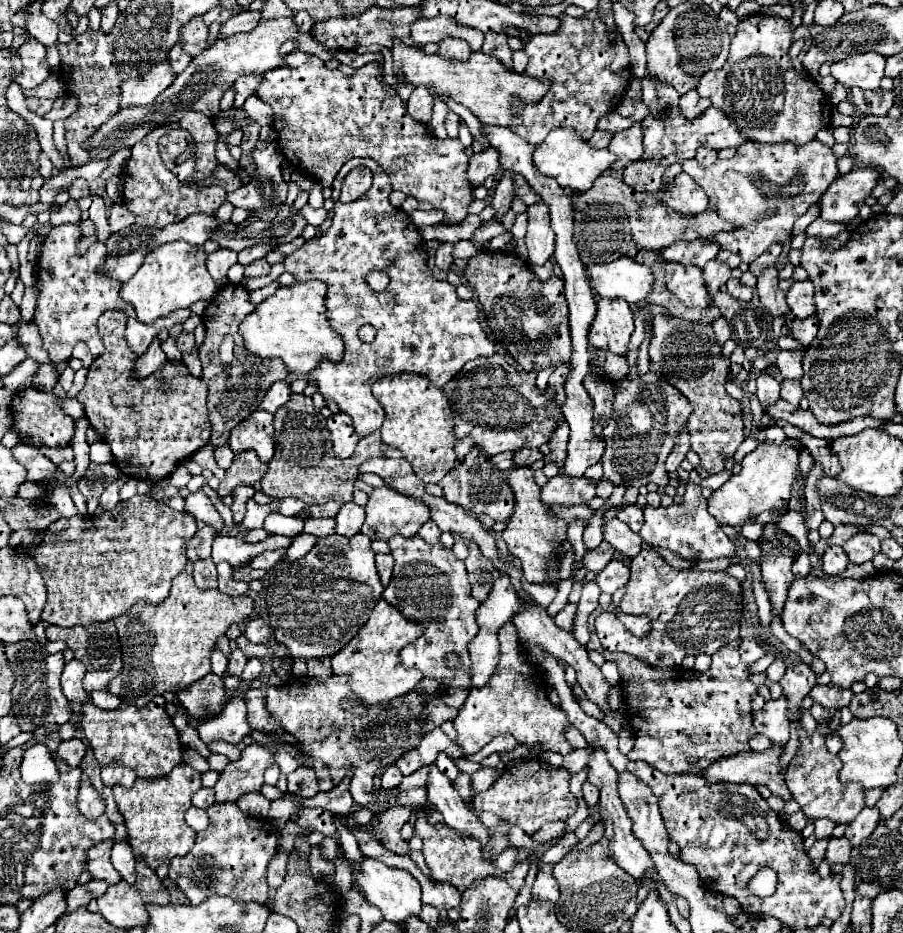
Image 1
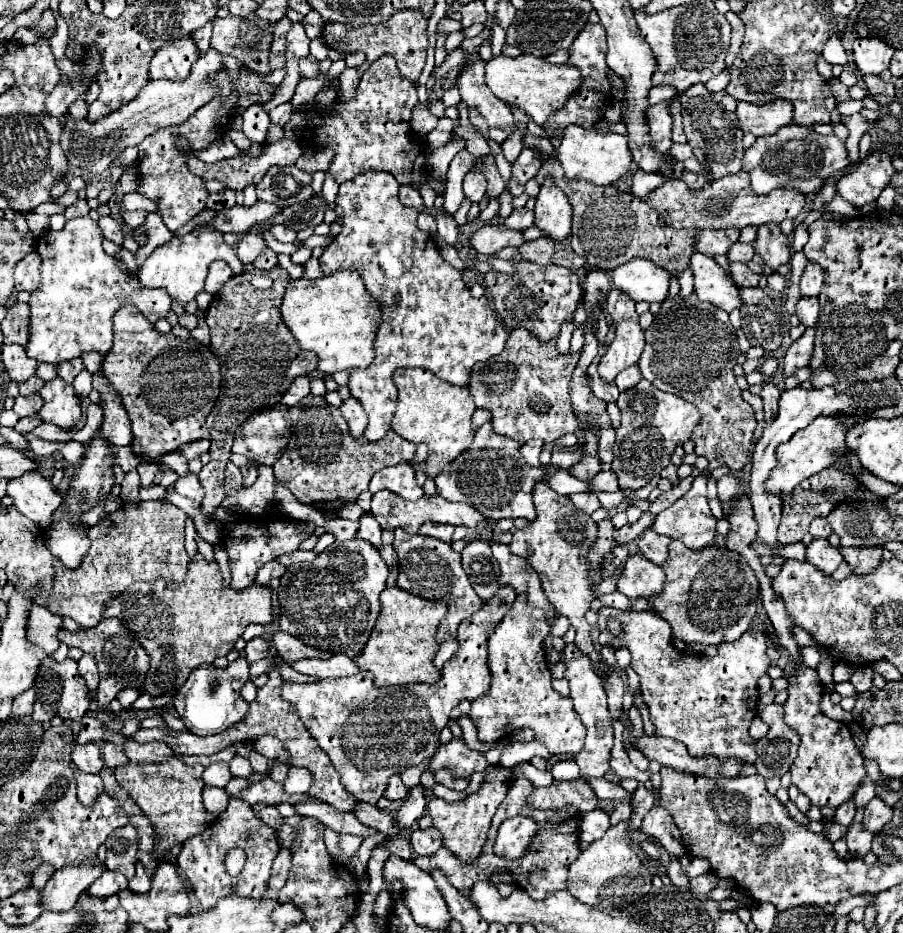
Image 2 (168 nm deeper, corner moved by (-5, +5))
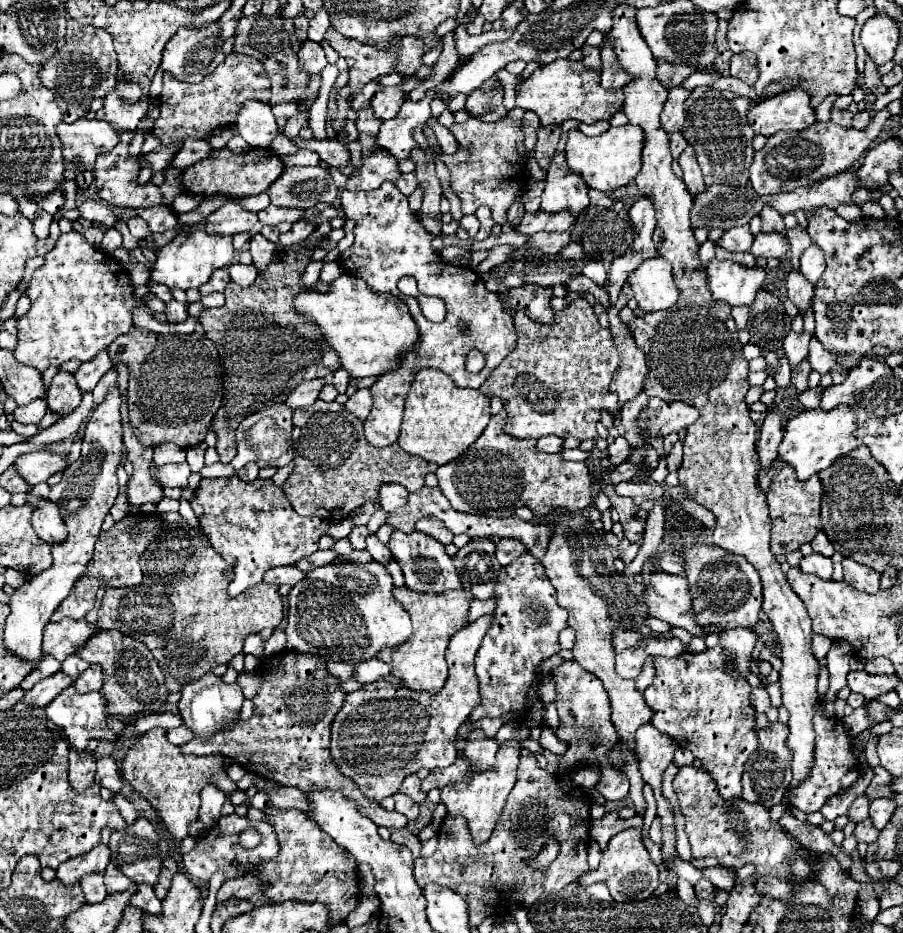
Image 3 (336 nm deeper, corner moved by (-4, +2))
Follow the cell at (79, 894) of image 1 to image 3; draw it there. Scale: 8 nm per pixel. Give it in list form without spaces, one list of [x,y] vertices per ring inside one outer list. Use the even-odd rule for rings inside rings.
[[[110,863],[104,871],[104,883],[106,883],[106,889],[108,893],[120,893],[120,891],[126,891],[126,887],[132,885],[132,881],[114,865]]]

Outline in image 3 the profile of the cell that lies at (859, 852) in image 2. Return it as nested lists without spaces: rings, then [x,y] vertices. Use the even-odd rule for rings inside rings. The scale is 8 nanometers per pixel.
[[[864,819],[864,821],[860,821],[860,823],[856,825],[854,835],[858,837],[858,841],[864,841],[864,843],[874,843],[874,841],[878,839],[880,831],[872,825],[872,821],[870,821],[870,819]]]

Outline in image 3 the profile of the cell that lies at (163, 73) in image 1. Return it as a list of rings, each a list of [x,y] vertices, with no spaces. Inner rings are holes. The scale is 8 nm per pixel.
[[[210,23],[208,27],[180,27],[180,31],[176,31],[176,35],[168,41],[160,67],[166,73],[172,73],[178,81],[200,83],[200,79],[210,75],[214,67],[218,67],[226,59],[226,55],[222,53],[222,45],[224,41],[220,37],[218,23]]]

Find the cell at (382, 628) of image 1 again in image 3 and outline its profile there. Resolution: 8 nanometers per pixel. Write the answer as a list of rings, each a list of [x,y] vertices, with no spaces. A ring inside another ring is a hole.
[[[394,587],[392,591],[396,595],[396,599],[404,605],[404,609],[410,613],[412,617],[412,625],[414,625],[414,633],[412,637],[400,645],[398,649],[384,649],[378,653],[378,659],[386,661],[390,667],[392,667],[392,675],[402,679],[408,689],[412,691],[440,691],[446,683],[446,659],[444,659],[444,651],[448,647],[448,641],[450,637],[458,631],[458,629],[464,629],[468,623],[468,607],[474,599],[474,595],[466,589],[456,589],[456,591],[448,591],[448,593],[416,593],[416,591],[410,591],[408,587]]]

